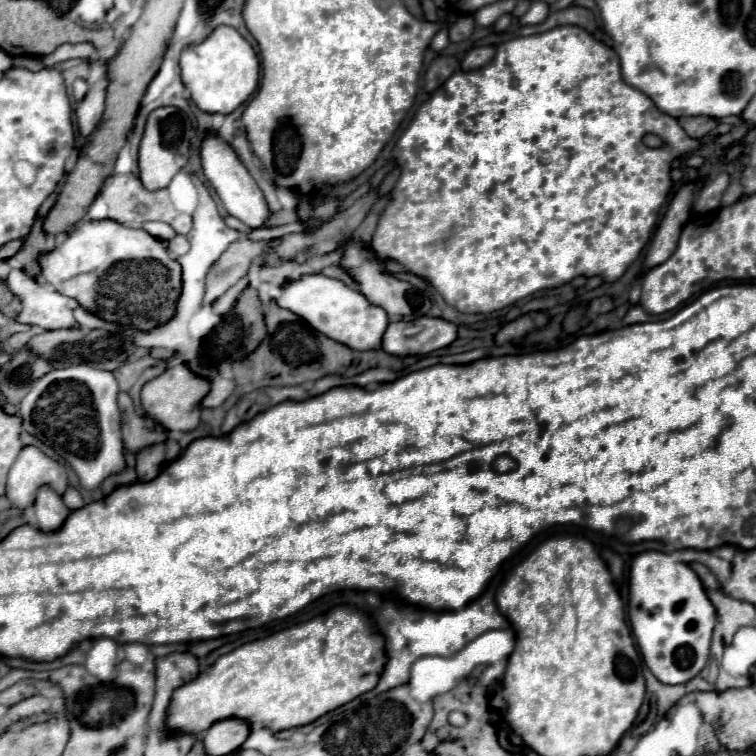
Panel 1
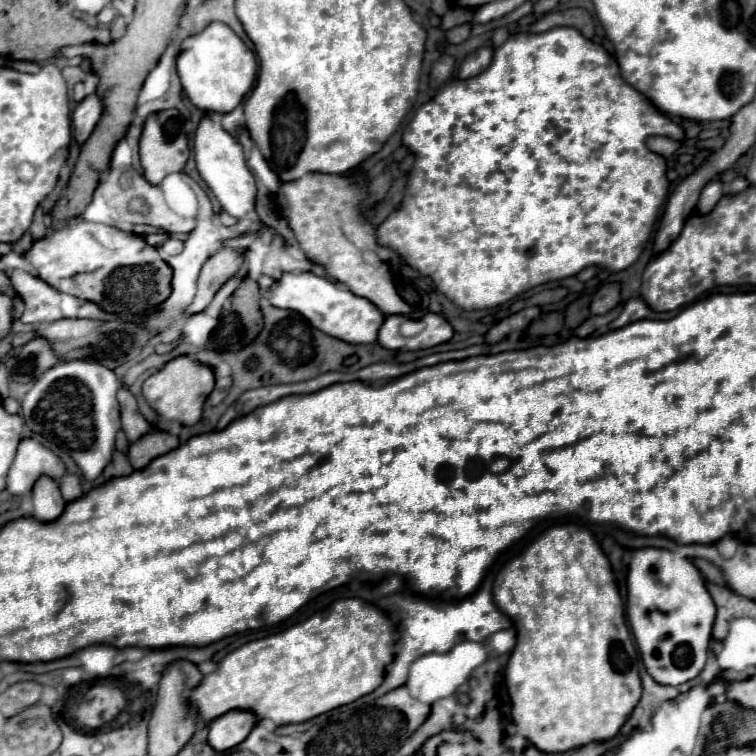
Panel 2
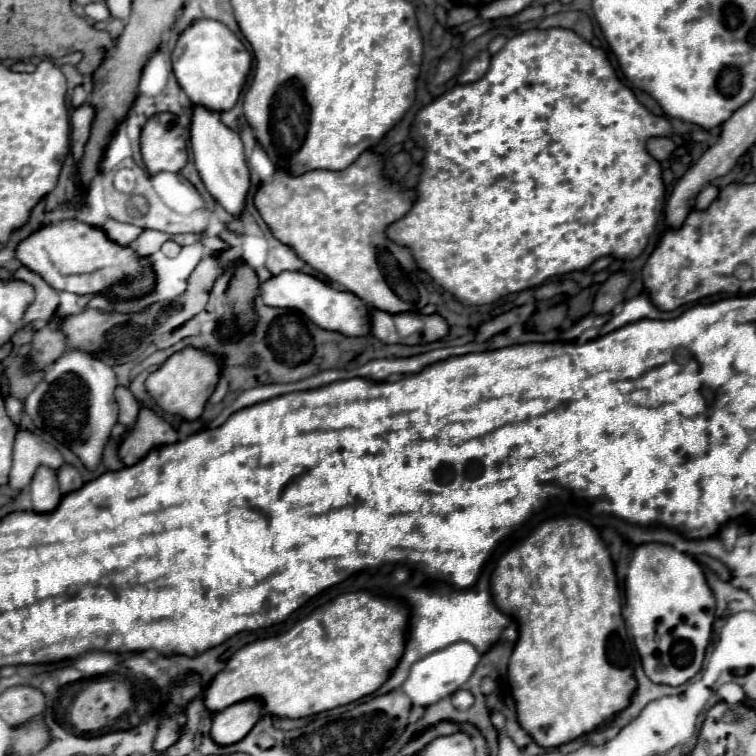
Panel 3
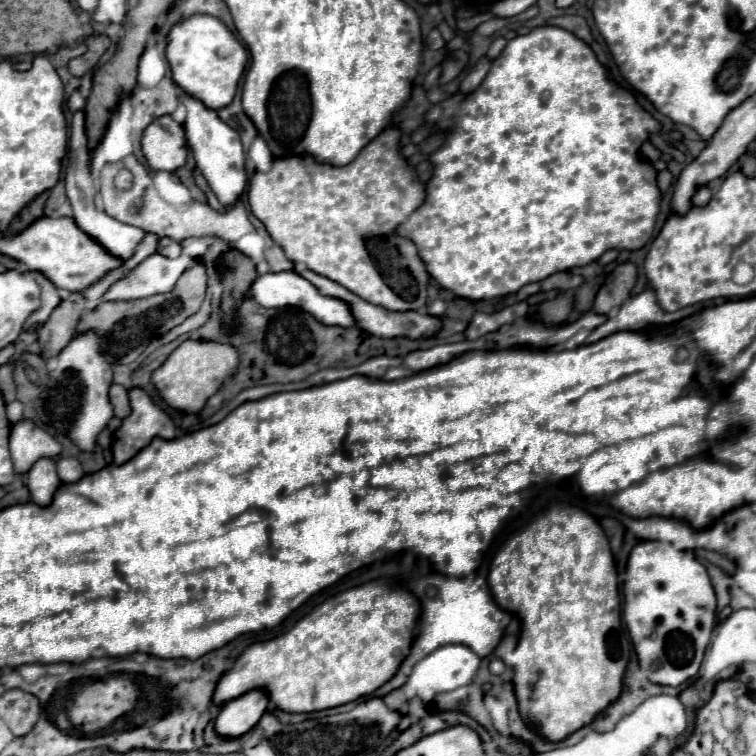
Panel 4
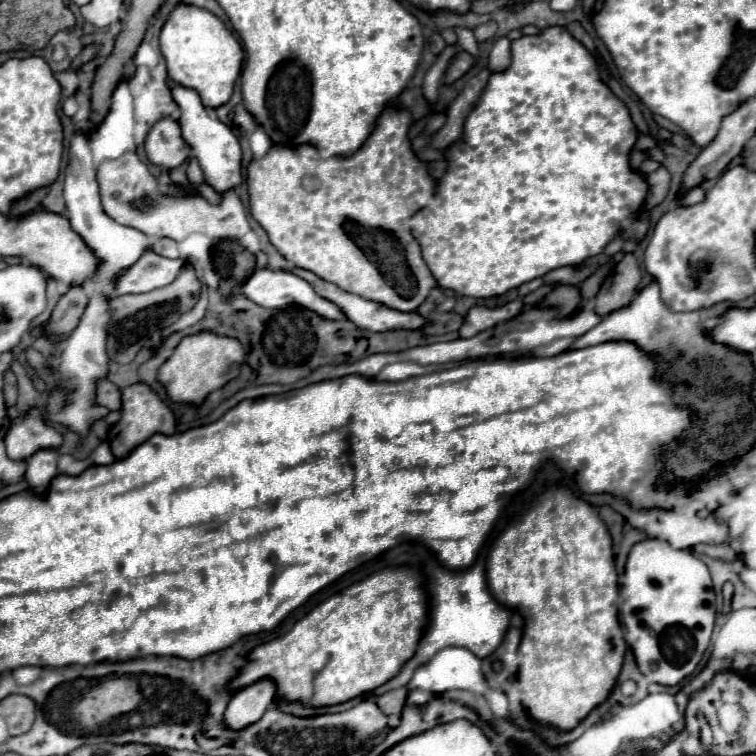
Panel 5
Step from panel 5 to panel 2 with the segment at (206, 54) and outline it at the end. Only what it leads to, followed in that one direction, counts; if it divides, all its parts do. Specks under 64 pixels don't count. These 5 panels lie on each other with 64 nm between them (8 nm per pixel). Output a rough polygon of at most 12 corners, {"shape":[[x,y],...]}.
{"shape":[[222,22],[182,42],[178,76],[204,112],[232,112],[256,56]]}

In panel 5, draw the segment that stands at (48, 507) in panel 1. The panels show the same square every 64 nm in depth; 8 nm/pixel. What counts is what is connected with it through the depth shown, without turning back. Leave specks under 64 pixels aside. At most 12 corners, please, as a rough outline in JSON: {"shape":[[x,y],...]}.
{"shape":[[56,450],[28,458],[26,480],[34,494],[46,494],[58,474]]}

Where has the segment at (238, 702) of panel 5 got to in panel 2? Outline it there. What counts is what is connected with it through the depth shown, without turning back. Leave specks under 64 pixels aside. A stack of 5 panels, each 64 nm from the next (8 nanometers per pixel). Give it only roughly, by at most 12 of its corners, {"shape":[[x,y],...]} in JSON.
{"shape":[[232,710],[210,722],[208,744],[228,752],[256,724],[252,712]]}

